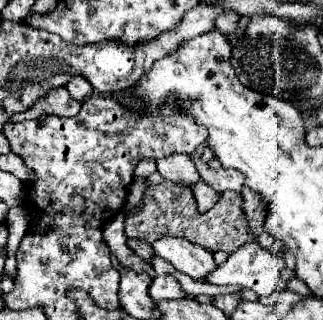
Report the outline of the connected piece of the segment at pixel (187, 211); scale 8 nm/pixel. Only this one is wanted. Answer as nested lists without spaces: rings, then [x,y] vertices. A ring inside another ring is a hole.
[[[161,182],[157,186],[151,186],[143,194],[139,208],[129,210],[125,206],[123,214],[125,214],[127,238],[139,238],[149,244],[155,242],[159,236],[179,236],[179,238],[187,238],[189,242],[195,242],[199,246],[205,246],[211,252],[223,250],[227,254],[233,254],[239,246],[253,242],[253,236],[247,228],[245,214],[241,210],[241,198],[237,192],[223,192],[221,200],[209,212],[199,214],[191,188],[175,186],[171,182]]]

